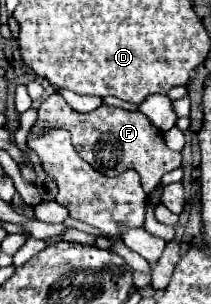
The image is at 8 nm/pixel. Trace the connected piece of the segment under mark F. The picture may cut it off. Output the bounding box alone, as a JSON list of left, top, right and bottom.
[32,94,180,194]

